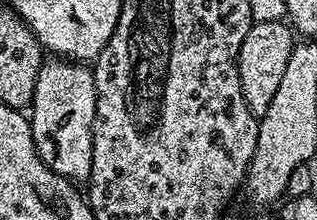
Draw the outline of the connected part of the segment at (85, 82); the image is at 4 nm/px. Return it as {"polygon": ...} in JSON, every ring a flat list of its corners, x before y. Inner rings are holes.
{"polygon":[[70,59,44,60,29,106,33,143,45,164,68,181,83,183,90,178,96,107,95,75,86,64]]}

